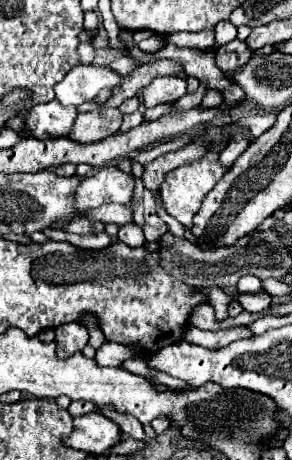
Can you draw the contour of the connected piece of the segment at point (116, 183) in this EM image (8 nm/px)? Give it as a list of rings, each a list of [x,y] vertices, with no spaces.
[[[110,164],[110,166],[100,168],[94,176],[82,180],[82,184],[76,190],[76,208],[88,210],[88,208],[98,208],[100,204],[106,204],[106,202],[128,204],[132,200],[132,192],[134,192],[134,176],[122,172],[118,166]]]

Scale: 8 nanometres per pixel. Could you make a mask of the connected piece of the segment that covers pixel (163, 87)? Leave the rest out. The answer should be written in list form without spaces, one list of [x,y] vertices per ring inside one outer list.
[[[164,76],[160,80],[154,80],[152,84],[148,84],[148,88],[142,90],[142,102],[146,108],[152,108],[162,102],[176,102],[184,94],[186,94],[186,80],[178,76],[176,78]]]

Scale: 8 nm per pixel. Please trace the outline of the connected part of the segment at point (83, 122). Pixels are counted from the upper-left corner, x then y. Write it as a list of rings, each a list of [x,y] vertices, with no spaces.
[[[96,108],[78,114],[68,138],[76,142],[96,142],[118,132],[122,124],[122,112],[118,108]]]

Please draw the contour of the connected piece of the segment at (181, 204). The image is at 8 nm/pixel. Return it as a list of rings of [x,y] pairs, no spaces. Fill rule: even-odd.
[[[208,152],[208,156],[204,156],[204,160],[184,164],[184,166],[168,172],[168,176],[164,178],[164,184],[160,186],[160,194],[166,204],[166,212],[170,216],[174,216],[178,222],[182,222],[186,228],[192,228],[192,216],[198,212],[202,198],[216,186],[216,182],[220,180],[220,176],[224,176],[224,172],[226,172],[226,168],[222,168],[218,164],[216,152]]]

